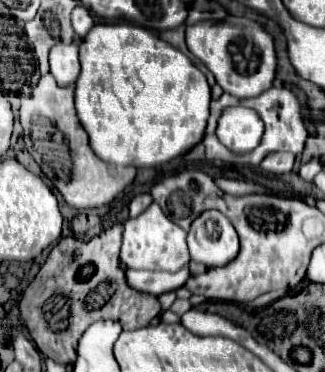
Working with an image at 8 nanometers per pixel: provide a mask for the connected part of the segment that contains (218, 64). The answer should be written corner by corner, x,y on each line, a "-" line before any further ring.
224,17
222,21
202,21
186,27
188,51
198,57
216,77
216,83
238,99
258,97
272,87
276,69
276,49
272,35
246,17

